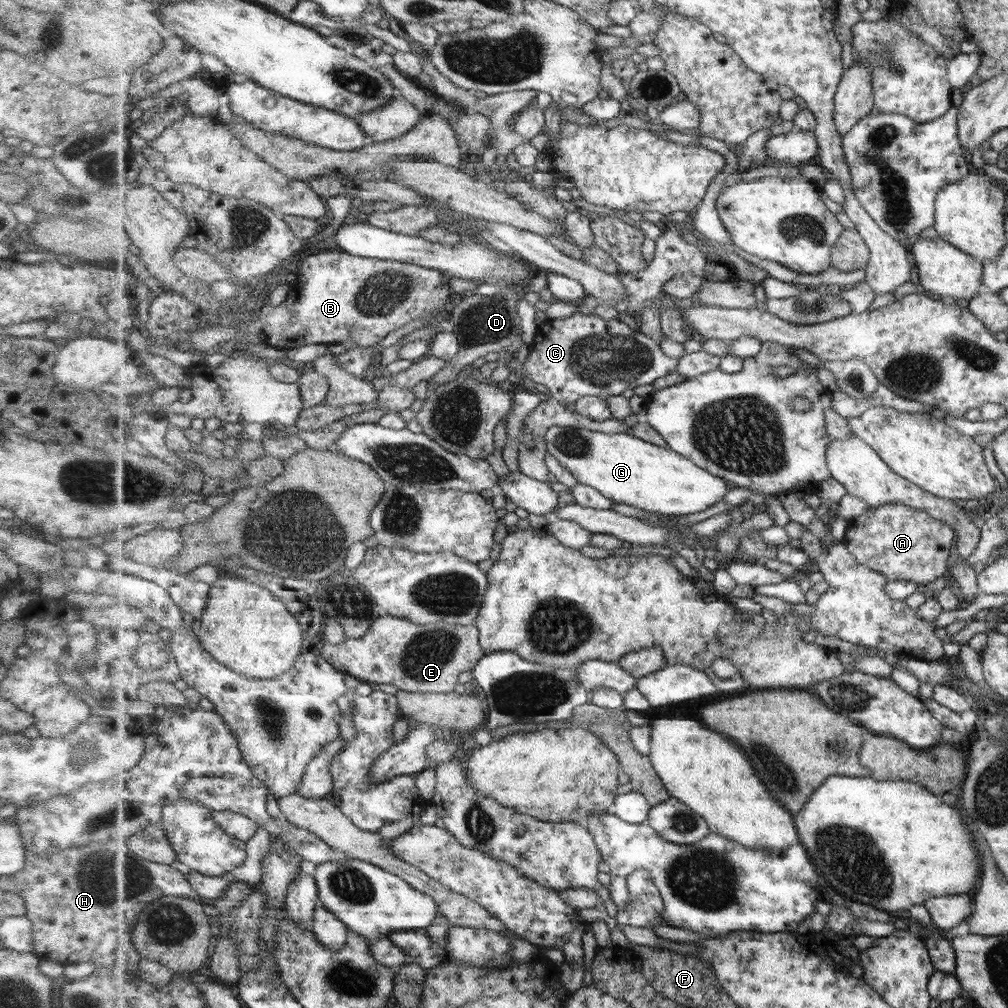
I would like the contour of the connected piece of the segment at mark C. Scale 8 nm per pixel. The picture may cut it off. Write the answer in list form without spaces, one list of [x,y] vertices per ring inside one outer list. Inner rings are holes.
[[[580,309],[568,317],[551,319],[540,325],[540,334],[529,347],[529,354],[524,363],[525,377],[533,383],[543,384],[554,399],[561,404],[575,404],[583,396],[597,396],[607,401],[610,397],[622,395],[625,390],[646,384],[653,385],[657,378],[677,371],[680,358],[671,358],[662,350],[660,342],[653,341],[639,330],[631,330],[619,319],[605,322],[597,315],[585,315]]]

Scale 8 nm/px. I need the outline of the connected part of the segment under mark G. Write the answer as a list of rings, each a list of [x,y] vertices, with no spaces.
[[[562,425],[552,426],[544,434],[544,440],[548,453],[559,462],[561,467],[567,469],[577,482],[591,485],[617,504],[628,504],[653,513],[685,517],[693,512],[703,512],[715,502],[719,503],[719,500],[723,500],[723,496],[733,487],[724,478],[709,473],[677,451],[657,446],[631,433],[605,434],[581,427]]]

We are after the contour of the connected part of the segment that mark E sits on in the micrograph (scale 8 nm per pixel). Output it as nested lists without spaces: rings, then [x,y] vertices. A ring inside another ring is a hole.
[[[386,615],[375,619],[361,638],[348,638],[343,644],[325,641],[321,655],[333,666],[365,683],[391,684],[407,692],[451,694],[459,684],[461,672],[472,671],[486,654],[479,646],[479,630],[475,623],[417,624]]]

